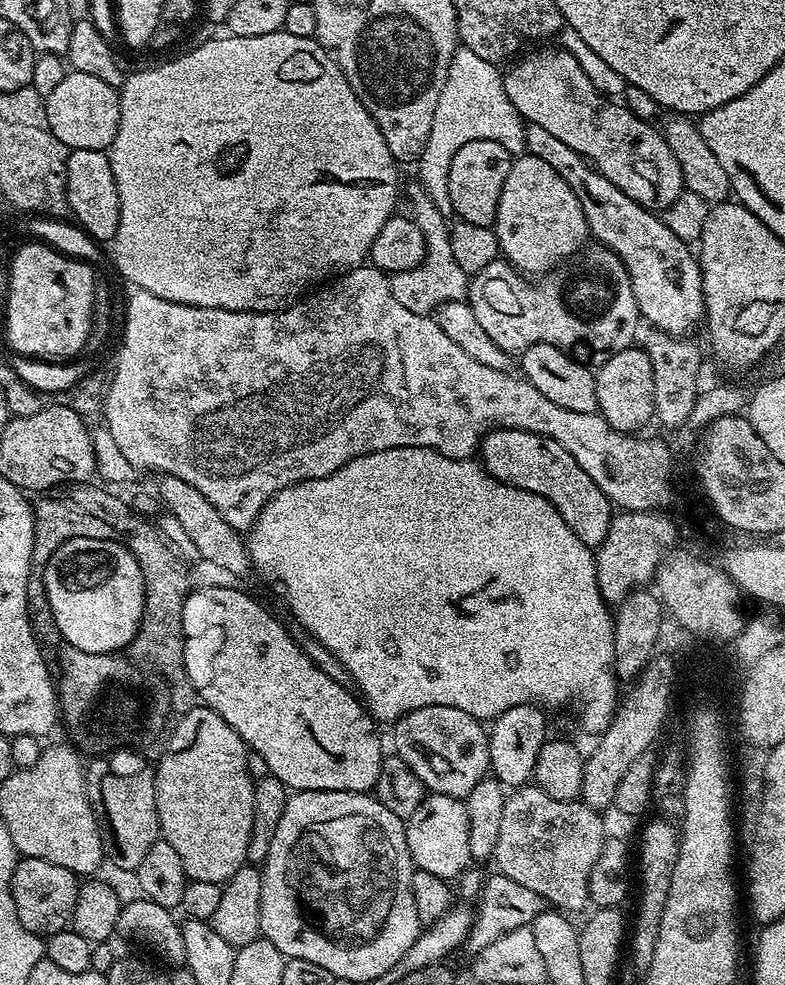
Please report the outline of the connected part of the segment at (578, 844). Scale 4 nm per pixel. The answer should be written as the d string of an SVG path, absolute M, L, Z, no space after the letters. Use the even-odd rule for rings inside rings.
M527 784L513 789L505 797L498 846L495 847L492 860L501 875L520 886L529 887L555 909L573 914L589 903L589 874L598 860L605 839L604 820L597 809L578 800L569 802L552 798L535 784Z

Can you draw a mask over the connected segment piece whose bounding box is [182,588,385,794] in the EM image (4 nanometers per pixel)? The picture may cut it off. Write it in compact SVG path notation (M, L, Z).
M200 588L189 591L184 609L182 610L182 626L184 627L184 669L194 686L197 697L207 707L213 708L236 731L251 751L262 754L266 761L269 773L276 776L292 792L363 792L371 793L376 787L376 779L379 776L380 764L385 758L385 753L380 752L380 736L376 733L378 727L367 707L358 699L357 693L351 687L344 688L327 677L303 653L298 643L294 642L286 624L283 624L276 616L271 616L254 597L240 588Z

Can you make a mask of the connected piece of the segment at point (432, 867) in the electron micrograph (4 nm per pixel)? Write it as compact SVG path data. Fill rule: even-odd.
M428 794L418 806L414 814L406 820L404 826L406 842L410 850L410 858L413 865L419 871L426 874L438 874L438 878L452 882L457 876L468 870L473 863L470 854L470 818L468 817L468 805L458 797L448 797L446 794Z

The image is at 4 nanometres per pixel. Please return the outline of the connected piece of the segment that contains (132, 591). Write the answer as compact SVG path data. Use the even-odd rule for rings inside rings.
M70 538L70 542L58 546L58 550L54 550L54 554L48 559L48 564L44 568L44 593L48 599L49 613L56 623L56 631L59 639L61 641L64 639L63 643L67 647L86 652L118 652L121 648L131 643L133 638L136 637L136 631L140 628L140 619L144 613L144 579L142 578L142 570L138 566L131 548L125 548L119 539Z

